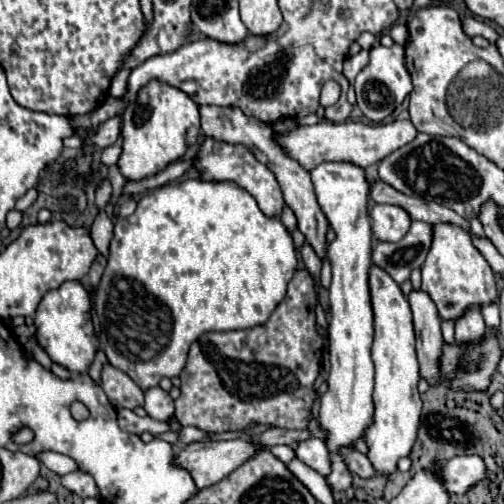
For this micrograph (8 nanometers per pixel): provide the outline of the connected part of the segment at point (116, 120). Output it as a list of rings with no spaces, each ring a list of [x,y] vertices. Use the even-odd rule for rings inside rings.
[[[113,116],[113,118],[109,118],[107,122],[103,122],[101,126],[99,126],[99,130],[95,132],[95,134],[91,134],[89,138],[99,146],[99,148],[107,148],[107,146],[111,146],[111,144],[115,144],[117,142],[117,138],[119,138],[119,132],[121,130],[121,116]]]

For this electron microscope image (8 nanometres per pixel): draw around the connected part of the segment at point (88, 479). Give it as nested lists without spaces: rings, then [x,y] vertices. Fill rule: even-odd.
[[[83,470],[69,472],[67,476],[63,476],[63,478],[61,478],[61,484],[63,484],[67,490],[71,490],[73,494],[81,496],[81,498],[99,496],[93,476],[89,476],[89,474],[87,474],[87,472],[83,472]]]

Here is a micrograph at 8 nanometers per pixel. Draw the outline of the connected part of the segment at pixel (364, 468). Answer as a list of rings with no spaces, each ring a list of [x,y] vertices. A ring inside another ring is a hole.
[[[345,452],[345,460],[349,464],[349,468],[361,476],[361,478],[375,478],[377,470],[373,468],[373,464],[369,462],[369,458],[361,452]]]

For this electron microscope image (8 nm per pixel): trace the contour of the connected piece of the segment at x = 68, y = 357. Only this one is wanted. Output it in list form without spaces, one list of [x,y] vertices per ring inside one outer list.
[[[65,282],[61,288],[49,290],[35,312],[35,340],[49,358],[69,372],[87,372],[95,354],[101,350],[99,338],[91,320],[91,298],[81,282]]]

